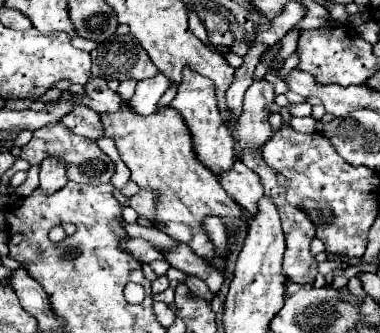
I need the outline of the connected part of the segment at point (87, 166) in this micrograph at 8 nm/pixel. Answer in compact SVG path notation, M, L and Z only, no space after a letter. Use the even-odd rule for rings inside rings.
M61 122L47 124L45 128L39 128L33 132L33 138L27 146L21 148L21 158L25 158L29 164L41 164L45 156L61 156L67 162L67 178L81 184L101 184L107 182L113 174L113 162L105 152L99 150L99 146L93 140L85 140L83 136L73 134L69 128L65 128Z

